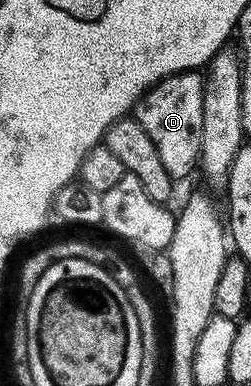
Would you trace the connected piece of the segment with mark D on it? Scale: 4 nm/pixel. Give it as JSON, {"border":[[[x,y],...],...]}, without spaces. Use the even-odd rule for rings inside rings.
{"border":[[[184,70],[181,74],[166,76],[155,86],[149,88],[134,107],[136,123],[150,136],[156,149],[158,160],[162,160],[162,168],[174,180],[184,178],[192,169],[197,169],[202,144],[202,100],[204,99],[204,74],[200,70]]]}

